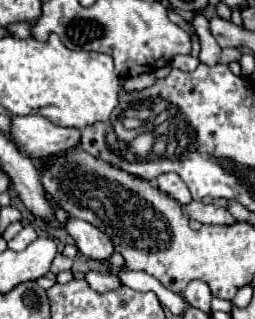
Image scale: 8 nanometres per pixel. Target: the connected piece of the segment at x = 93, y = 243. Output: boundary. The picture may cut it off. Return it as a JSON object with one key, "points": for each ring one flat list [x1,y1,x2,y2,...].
{"points":[[70,218,66,224,66,232,76,240,78,250,84,256,88,256,96,262,108,264,110,256,114,254,114,246,112,246,112,240,102,230,98,230,96,226,92,226,84,220]]}

